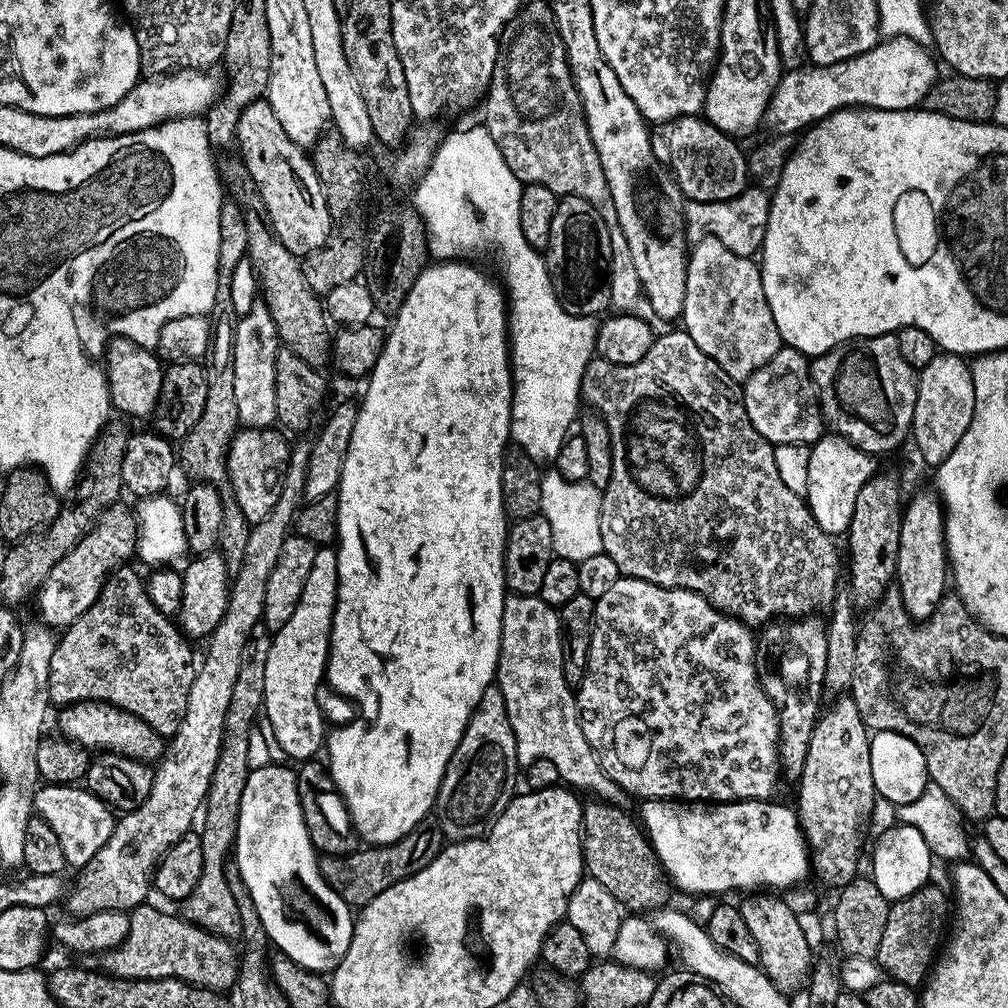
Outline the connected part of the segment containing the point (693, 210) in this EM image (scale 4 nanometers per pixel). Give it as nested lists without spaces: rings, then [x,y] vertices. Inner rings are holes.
[[[750,186],[742,194],[736,195],[732,199],[710,203],[687,201],[684,210],[687,239],[695,242],[703,237],[712,236],[739,257],[751,259],[759,253],[765,238],[770,200],[771,197],[765,189]]]

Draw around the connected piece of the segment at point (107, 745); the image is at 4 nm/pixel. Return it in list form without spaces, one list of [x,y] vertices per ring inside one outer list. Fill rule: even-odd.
[[[70,704],[61,707],[59,712],[59,735],[65,740],[74,741],[81,748],[117,752],[145,762],[159,761],[166,751],[165,737],[159,736],[149,724],[142,722],[138,717],[116,708],[113,704]]]

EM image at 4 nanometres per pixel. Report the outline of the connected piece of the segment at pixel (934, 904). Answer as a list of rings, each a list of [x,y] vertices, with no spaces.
[[[925,886],[906,898],[891,901],[888,910],[886,930],[882,930],[882,946],[878,946],[878,954],[874,957],[876,963],[880,965],[881,973],[883,973],[885,977],[913,986],[923,985],[925,981],[927,981],[933,963],[938,955],[938,949],[941,947],[942,937],[946,932],[946,925],[950,920],[949,897],[947,900],[947,898],[944,897],[942,889],[932,887],[933,886]]]

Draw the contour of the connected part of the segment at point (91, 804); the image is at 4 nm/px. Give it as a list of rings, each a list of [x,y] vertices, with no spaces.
[[[44,784],[37,787],[32,797],[35,815],[44,820],[54,834],[58,834],[58,842],[62,846],[65,865],[72,864],[77,870],[92,863],[92,859],[106,846],[106,842],[116,831],[118,823],[113,809],[103,804],[87,787],[71,784]]]

